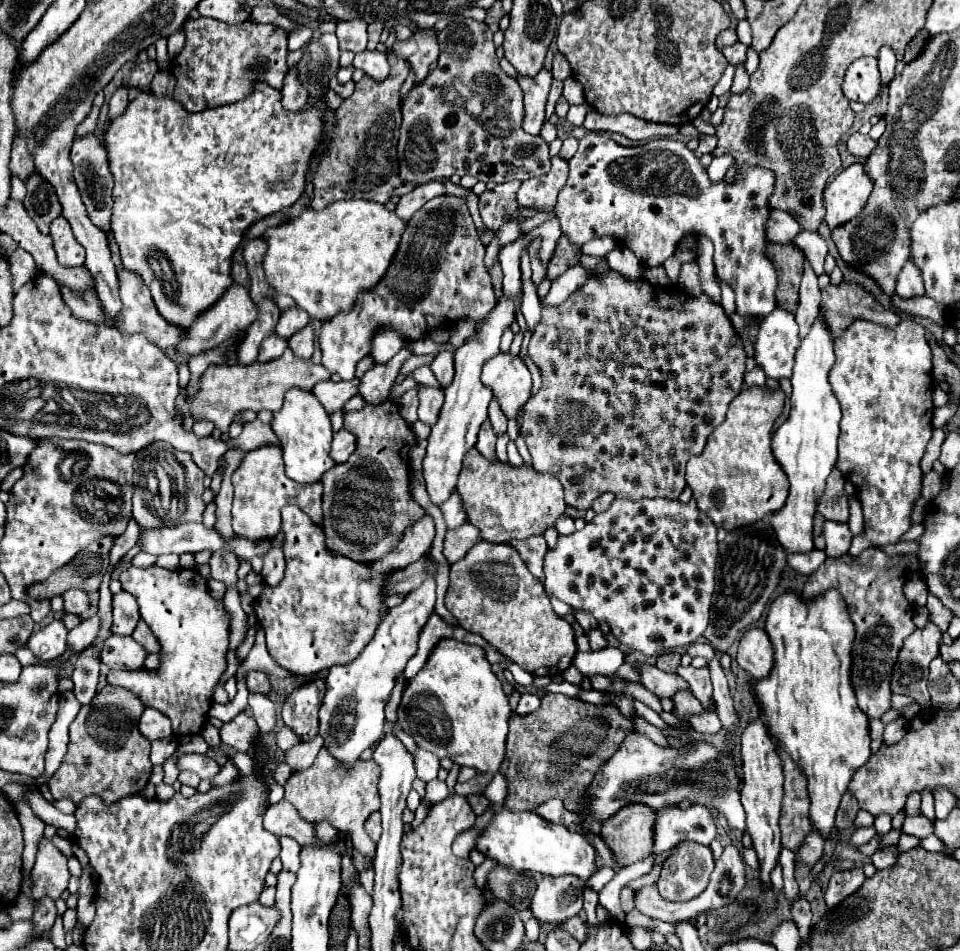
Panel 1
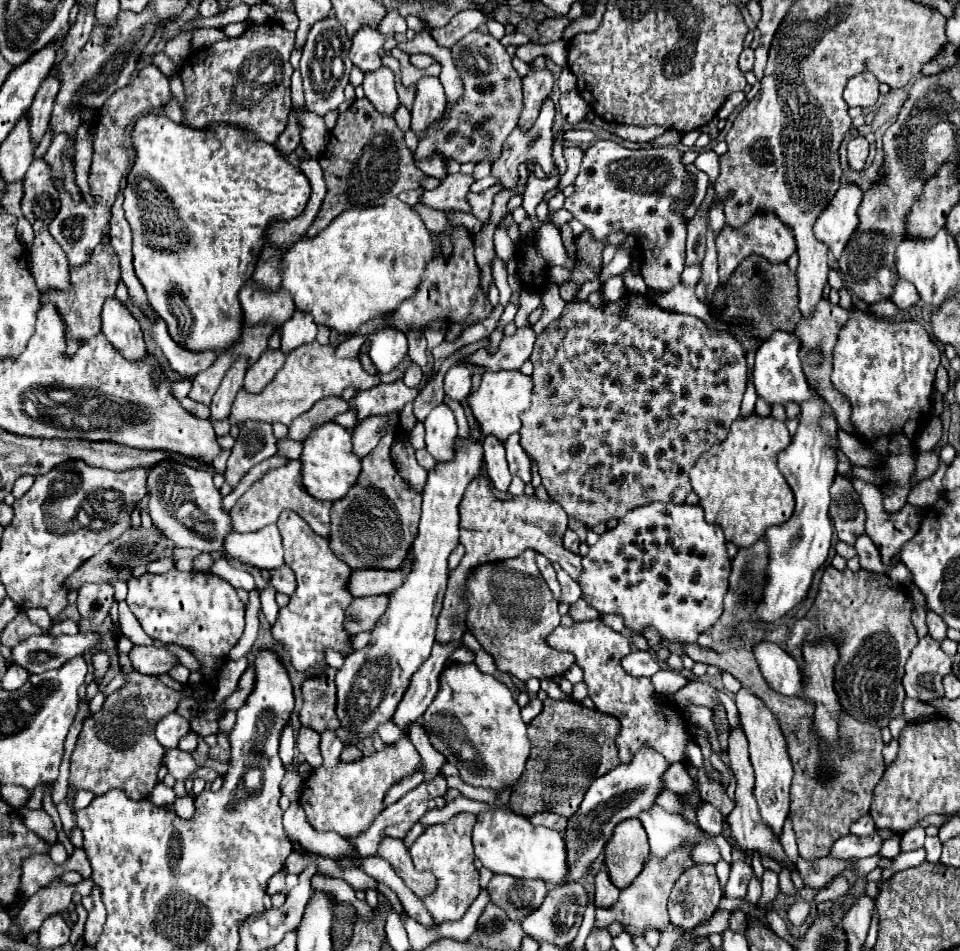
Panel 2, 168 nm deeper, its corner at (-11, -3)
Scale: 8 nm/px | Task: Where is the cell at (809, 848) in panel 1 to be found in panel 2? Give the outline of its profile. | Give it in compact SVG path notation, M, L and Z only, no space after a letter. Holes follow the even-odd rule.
M848 834L848 836L842 836L840 840L836 840L832 844L832 852L830 856L832 858L866 858L866 856L874 856L880 852L882 848L882 838L880 834L874 834L874 836L854 836L854 834Z

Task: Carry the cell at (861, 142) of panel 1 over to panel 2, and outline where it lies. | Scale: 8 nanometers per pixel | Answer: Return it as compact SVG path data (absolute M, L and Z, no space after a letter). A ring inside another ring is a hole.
M858 136L848 144L848 164L852 170L862 170L868 158L868 140Z

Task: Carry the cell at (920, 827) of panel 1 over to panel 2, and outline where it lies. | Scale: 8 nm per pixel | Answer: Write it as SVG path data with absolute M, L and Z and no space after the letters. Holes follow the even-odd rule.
M916 826L916 828L912 828L912 830L908 830L908 832L902 834L902 850L904 852L916 850L916 848L920 848L924 844L924 840L926 840L924 828L922 826Z

